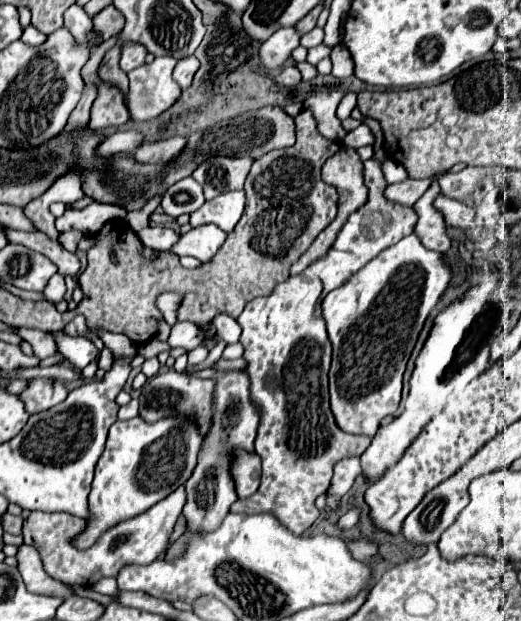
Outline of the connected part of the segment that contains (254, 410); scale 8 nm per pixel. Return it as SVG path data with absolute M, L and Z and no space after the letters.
M208 368L194 374L184 374L190 377L198 376L198 378L214 380L216 382L214 404L222 406L222 410L214 410L214 414L212 414L210 428L208 428L208 432L202 440L200 452L198 452L198 464L196 464L192 476L188 478L188 482L184 484L186 504L184 504L184 510L182 510L182 514L186 516L186 520L190 524L190 530L214 530L214 526L218 526L218 522L222 522L222 518L230 512L230 506L238 500L234 480L232 480L232 474L230 474L230 466L232 466L232 460L234 460L234 452L238 452L238 450L254 452L254 438L256 438L258 424L260 424L260 412L258 412L258 406L250 398L250 380L248 380L248 374L244 370L214 370L214 368Z

